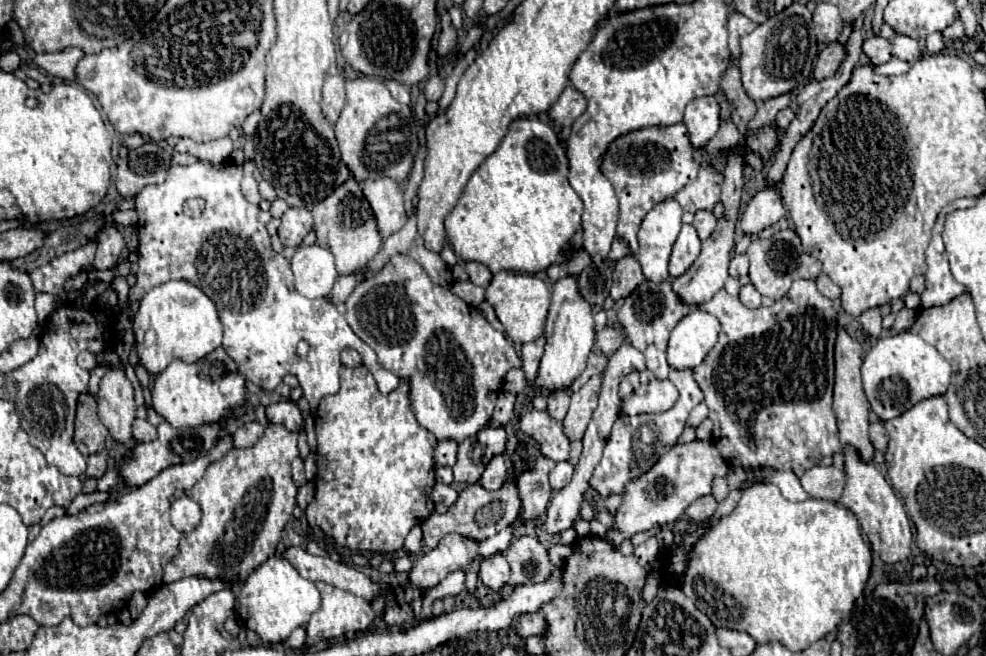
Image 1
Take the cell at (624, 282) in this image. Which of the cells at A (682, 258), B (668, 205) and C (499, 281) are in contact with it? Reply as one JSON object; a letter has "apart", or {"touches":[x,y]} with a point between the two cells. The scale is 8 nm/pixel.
{"A":"apart","B":{"touches":[640,266]},"C":"apart"}

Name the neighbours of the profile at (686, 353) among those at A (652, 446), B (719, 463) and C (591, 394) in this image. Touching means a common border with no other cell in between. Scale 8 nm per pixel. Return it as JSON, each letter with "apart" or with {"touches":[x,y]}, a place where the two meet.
{"A":{"touches":[681,370]},"B":"apart","C":"apart"}

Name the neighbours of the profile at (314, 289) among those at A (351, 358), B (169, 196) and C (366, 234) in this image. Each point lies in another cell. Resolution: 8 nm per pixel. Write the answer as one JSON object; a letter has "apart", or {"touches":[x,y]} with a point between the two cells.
{"A":"apart","B":{"touches":[295,288]},"C":{"touches":[331,253]}}

